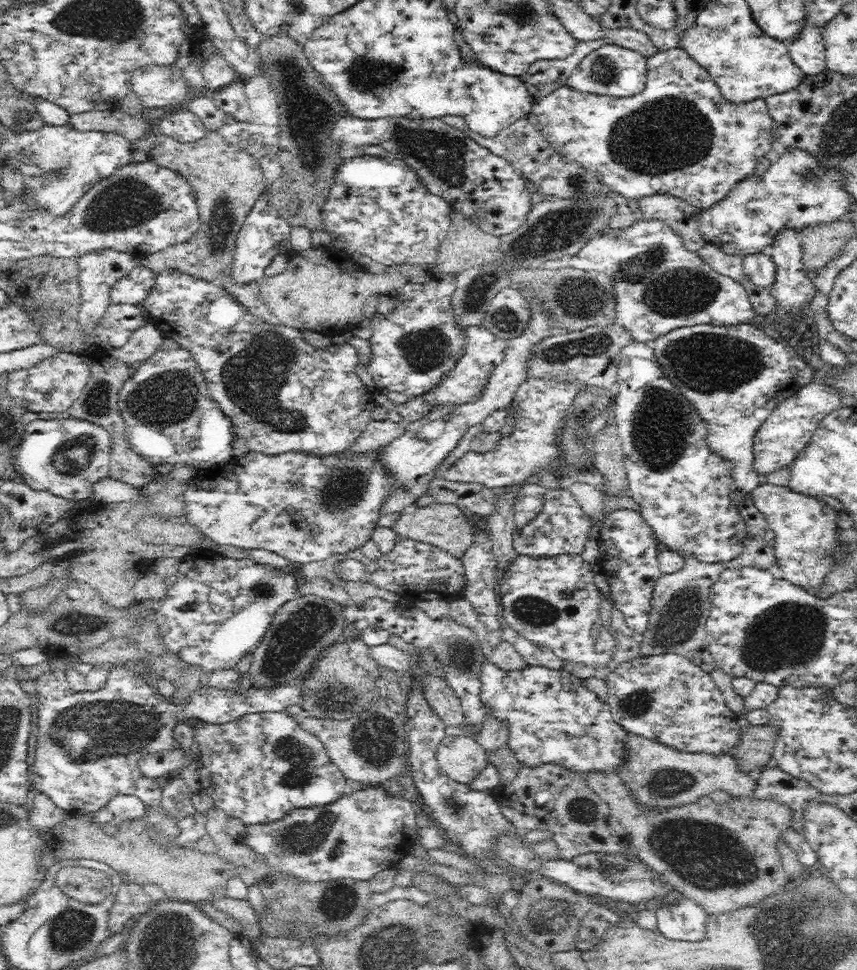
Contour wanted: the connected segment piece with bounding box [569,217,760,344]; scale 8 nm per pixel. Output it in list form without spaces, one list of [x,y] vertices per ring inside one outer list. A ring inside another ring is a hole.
[[[642,217],[632,221],[626,228],[598,229],[575,255],[570,256],[569,261],[574,268],[589,268],[592,271],[608,273],[613,278],[617,302],[617,318],[614,324],[624,327],[633,337],[633,341],[638,343],[652,344],[682,327],[700,324],[730,327],[760,321],[754,310],[754,302],[749,298],[743,284],[714,270],[698,251],[688,249],[682,235],[662,219]]]

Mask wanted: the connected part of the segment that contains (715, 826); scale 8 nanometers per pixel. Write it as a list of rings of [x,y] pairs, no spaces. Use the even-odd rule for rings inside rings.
[[[616,770],[590,771],[586,775],[589,785],[613,811],[614,819],[624,826],[630,842],[638,850],[642,864],[662,876],[662,880],[673,890],[678,890],[686,898],[697,902],[708,915],[730,913],[755,905],[788,882],[788,874],[783,869],[777,848],[783,832],[792,824],[792,809],[786,805],[753,796],[736,797],[726,804],[716,804],[710,796],[705,795],[694,803],[670,810],[640,810],[630,799],[630,791],[626,789],[626,784]]]

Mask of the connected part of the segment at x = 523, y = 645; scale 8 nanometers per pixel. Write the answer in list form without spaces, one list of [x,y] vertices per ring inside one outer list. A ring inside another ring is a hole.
[[[507,624],[502,627],[502,638],[513,645],[527,664],[528,670],[542,666],[552,670],[563,669],[563,659],[556,655],[552,648],[528,640]]]

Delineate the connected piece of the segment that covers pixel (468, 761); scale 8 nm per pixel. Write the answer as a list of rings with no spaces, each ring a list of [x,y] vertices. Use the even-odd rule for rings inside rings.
[[[446,733],[437,748],[439,769],[452,781],[472,784],[489,763],[486,749],[470,734]]]

